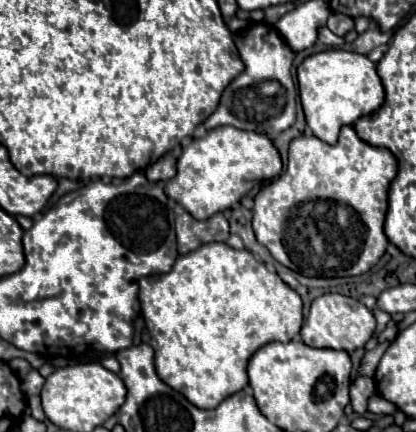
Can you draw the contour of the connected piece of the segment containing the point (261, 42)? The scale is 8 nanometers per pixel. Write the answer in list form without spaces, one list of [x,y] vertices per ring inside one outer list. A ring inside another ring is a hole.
[[[255,22],[235,34],[235,46],[245,64],[245,70],[223,90],[217,110],[205,120],[205,128],[213,130],[217,126],[233,126],[261,134],[277,134],[287,130],[295,122],[297,106],[297,90],[291,78],[291,62],[295,54],[283,42],[275,26],[265,22]],[[271,82],[279,82],[281,88],[275,90],[275,94],[265,94],[263,86],[271,86]]]

